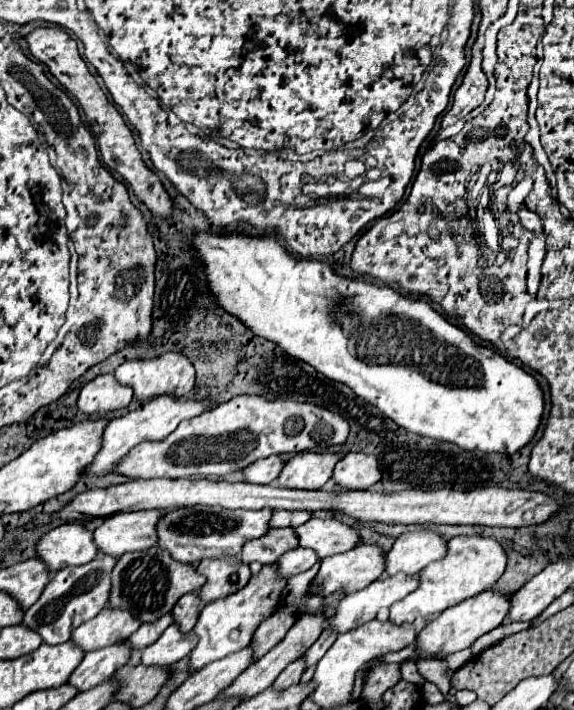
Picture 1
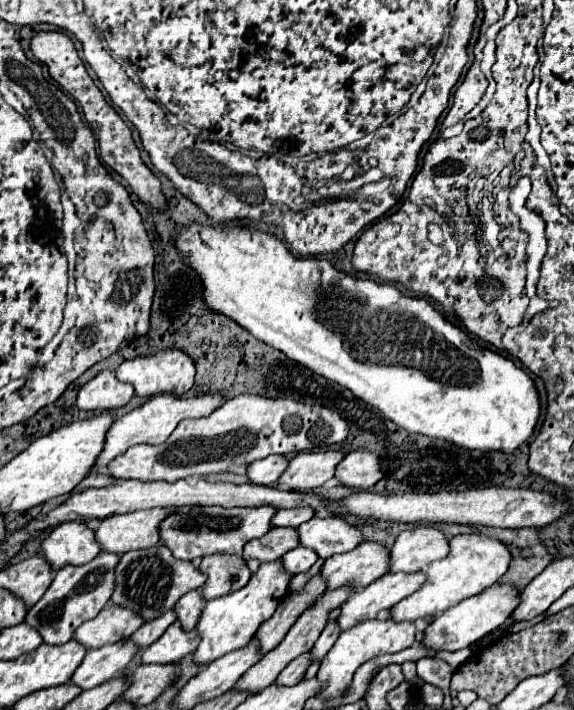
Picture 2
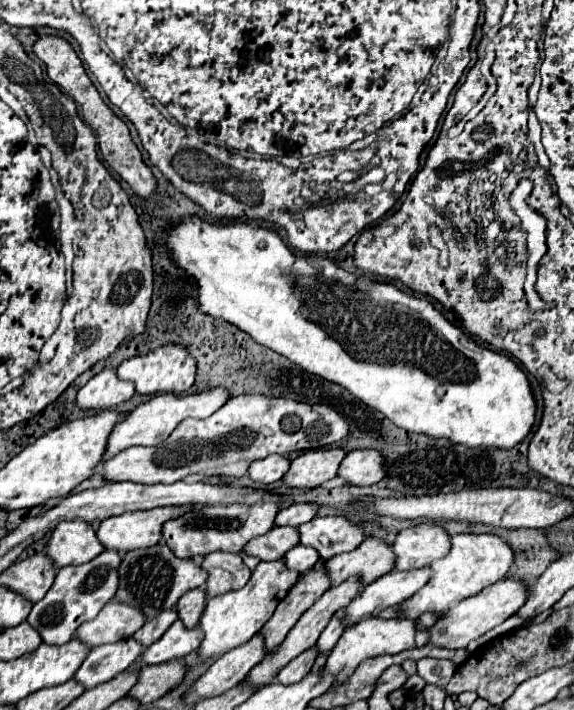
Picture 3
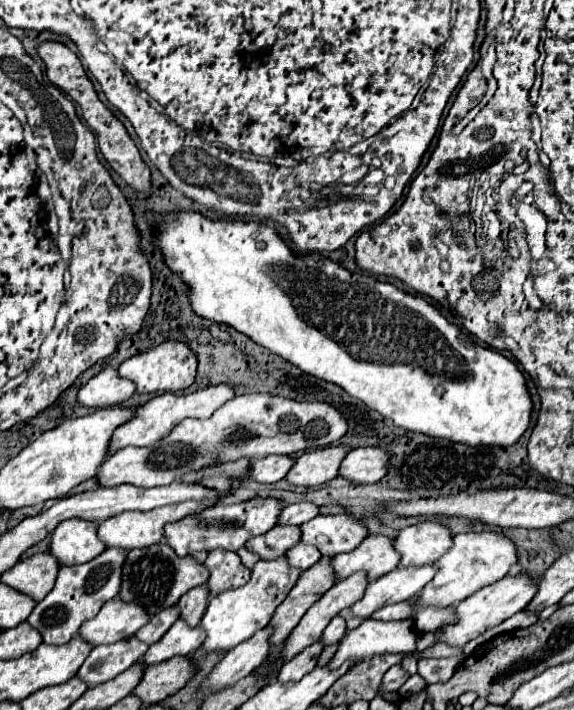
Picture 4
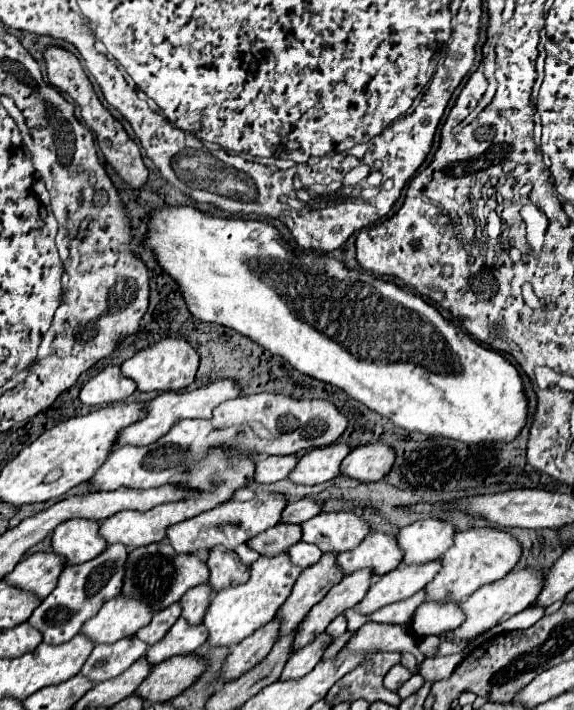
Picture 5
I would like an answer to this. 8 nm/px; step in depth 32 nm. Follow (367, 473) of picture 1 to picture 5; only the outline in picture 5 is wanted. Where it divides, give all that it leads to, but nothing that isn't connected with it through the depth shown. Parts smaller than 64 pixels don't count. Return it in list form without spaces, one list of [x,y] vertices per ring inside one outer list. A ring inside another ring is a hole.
[[[382,442],[354,448],[342,462],[342,474],[360,482],[382,480],[394,466],[394,448]]]

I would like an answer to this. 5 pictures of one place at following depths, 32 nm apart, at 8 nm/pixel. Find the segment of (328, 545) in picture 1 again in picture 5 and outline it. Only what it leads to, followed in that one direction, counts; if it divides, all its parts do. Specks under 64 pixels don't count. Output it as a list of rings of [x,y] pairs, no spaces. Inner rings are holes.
[[[340,510],[340,512],[320,512],[318,516],[302,524],[304,542],[316,544],[322,552],[346,552],[356,548],[366,534],[370,524],[360,512]]]

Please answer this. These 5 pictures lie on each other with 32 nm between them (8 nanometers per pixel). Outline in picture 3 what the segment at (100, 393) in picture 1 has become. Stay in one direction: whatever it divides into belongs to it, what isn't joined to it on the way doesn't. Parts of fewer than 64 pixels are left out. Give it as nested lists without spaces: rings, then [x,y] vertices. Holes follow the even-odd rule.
[[[102,370],[88,380],[86,386],[78,390],[78,406],[84,410],[106,410],[116,408],[130,400],[134,394],[134,384],[120,380],[116,370]]]

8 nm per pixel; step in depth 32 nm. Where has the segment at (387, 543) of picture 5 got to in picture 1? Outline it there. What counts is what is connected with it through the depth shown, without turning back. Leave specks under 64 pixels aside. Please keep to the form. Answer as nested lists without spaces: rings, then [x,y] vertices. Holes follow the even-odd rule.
[[[360,542],[350,552],[342,552],[322,560],[314,584],[322,586],[322,596],[336,590],[346,594],[366,588],[386,570],[384,550],[376,544]]]

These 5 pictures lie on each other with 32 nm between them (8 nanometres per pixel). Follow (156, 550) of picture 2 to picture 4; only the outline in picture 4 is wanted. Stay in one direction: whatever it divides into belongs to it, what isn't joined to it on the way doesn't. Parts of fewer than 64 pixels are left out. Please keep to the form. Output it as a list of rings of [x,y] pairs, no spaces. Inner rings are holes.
[[[162,540],[154,546],[130,550],[122,568],[122,588],[118,598],[130,602],[136,600],[142,604],[150,614],[156,614],[164,608],[174,606],[182,594],[186,594],[190,588],[202,586],[208,582],[208,570],[204,564],[196,562],[194,556],[190,558],[178,558],[174,550]]]

